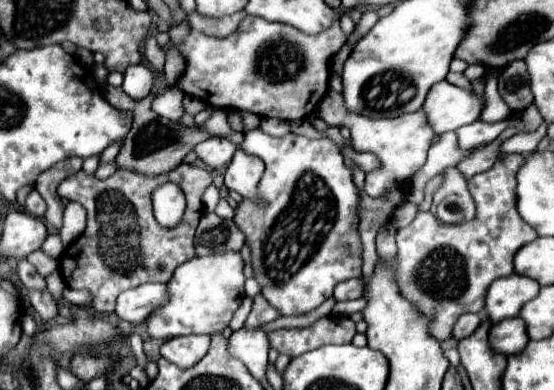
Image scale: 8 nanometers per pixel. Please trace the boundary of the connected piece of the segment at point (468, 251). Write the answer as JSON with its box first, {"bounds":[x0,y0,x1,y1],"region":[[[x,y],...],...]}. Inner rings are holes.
{"bounds":[395,154,537,340],"region":[[[509,154],[499,160],[491,170],[481,172],[469,180],[471,196],[477,204],[477,216],[471,222],[459,226],[447,226],[433,218],[431,212],[419,212],[417,218],[403,230],[397,232],[397,260],[395,260],[395,280],[399,292],[429,320],[429,334],[437,340],[449,338],[455,320],[465,312],[481,312],[485,306],[487,288],[493,280],[513,274],[513,258],[519,248],[537,238],[537,232],[517,214],[515,208],[515,174],[523,164],[523,154]]]}

